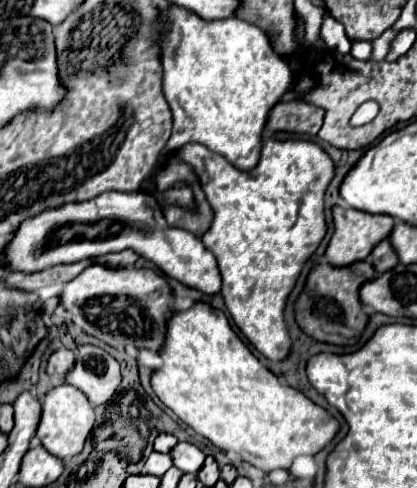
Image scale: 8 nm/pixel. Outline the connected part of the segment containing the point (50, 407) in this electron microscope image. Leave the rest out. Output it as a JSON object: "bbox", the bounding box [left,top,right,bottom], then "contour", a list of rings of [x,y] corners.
{"bbox":[37,383,95,459],"contour":[[[63,383],[63,385],[53,387],[45,395],[41,407],[43,407],[41,419],[39,419],[39,427],[37,427],[37,437],[41,439],[41,445],[59,459],[69,459],[69,457],[77,455],[83,449],[83,443],[95,425],[95,413],[93,413],[93,407],[89,405],[87,397],[73,385]]]}

